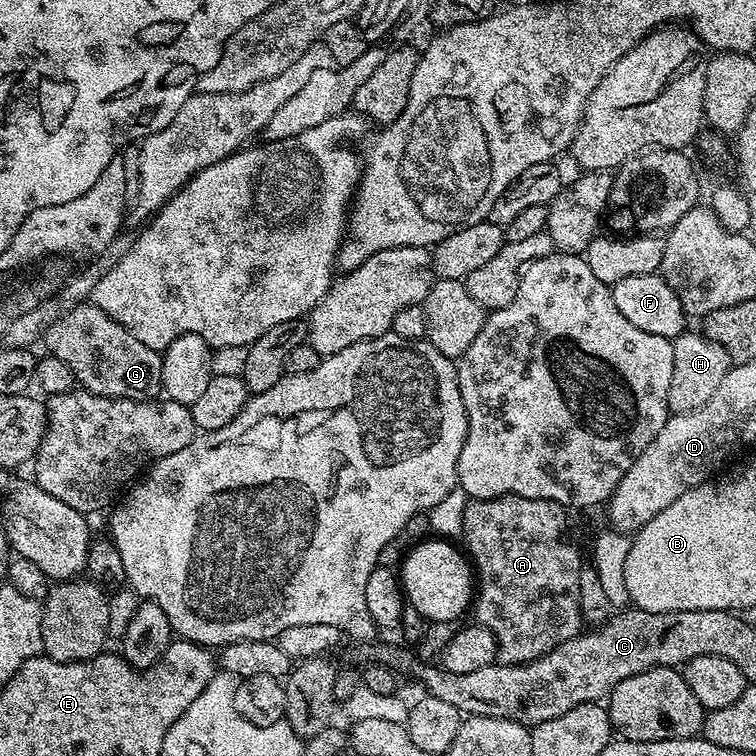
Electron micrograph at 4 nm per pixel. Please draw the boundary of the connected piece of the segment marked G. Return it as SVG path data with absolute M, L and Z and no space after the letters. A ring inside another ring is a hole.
M85 302L62 312L53 324L44 330L42 344L54 358L66 362L76 376L79 387L86 392L110 398L130 398L131 400L151 400L162 392L162 356L157 349L146 346L146 342L138 342L130 330L126 330L114 318L110 318L98 305Z

